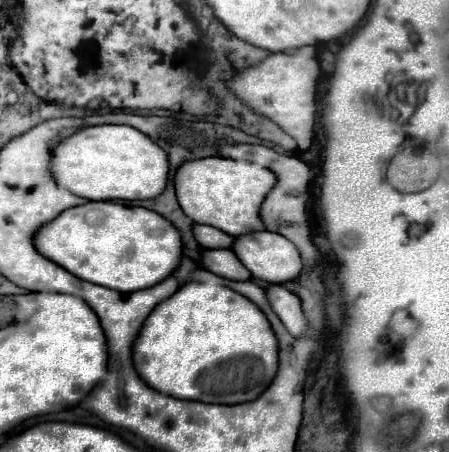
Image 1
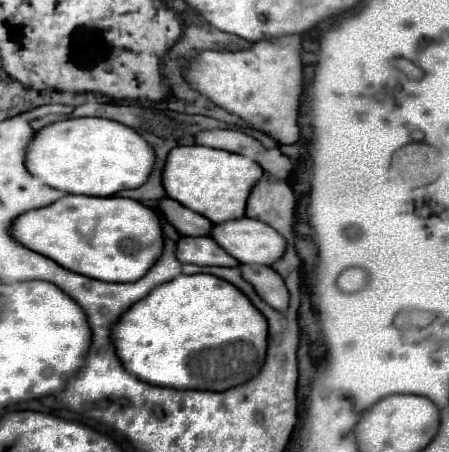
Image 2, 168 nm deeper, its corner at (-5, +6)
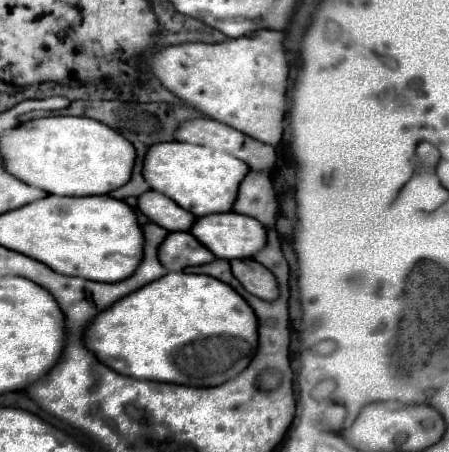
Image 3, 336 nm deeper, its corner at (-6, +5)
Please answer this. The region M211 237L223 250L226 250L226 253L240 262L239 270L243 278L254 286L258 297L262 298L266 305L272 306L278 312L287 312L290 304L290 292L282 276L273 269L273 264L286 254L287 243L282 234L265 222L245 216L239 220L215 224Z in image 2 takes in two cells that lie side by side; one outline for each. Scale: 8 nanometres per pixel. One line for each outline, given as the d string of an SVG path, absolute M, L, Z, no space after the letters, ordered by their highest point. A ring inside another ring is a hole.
M239 218L239 220L232 220L215 224L211 237L221 246L226 253L236 258L236 261L242 264L258 265L273 267L274 263L283 258L286 254L286 239L282 234L274 230L272 226L256 220L254 218Z
M242 264L240 273L254 286L258 297L278 312L287 312L290 304L290 292L282 276L268 266Z

